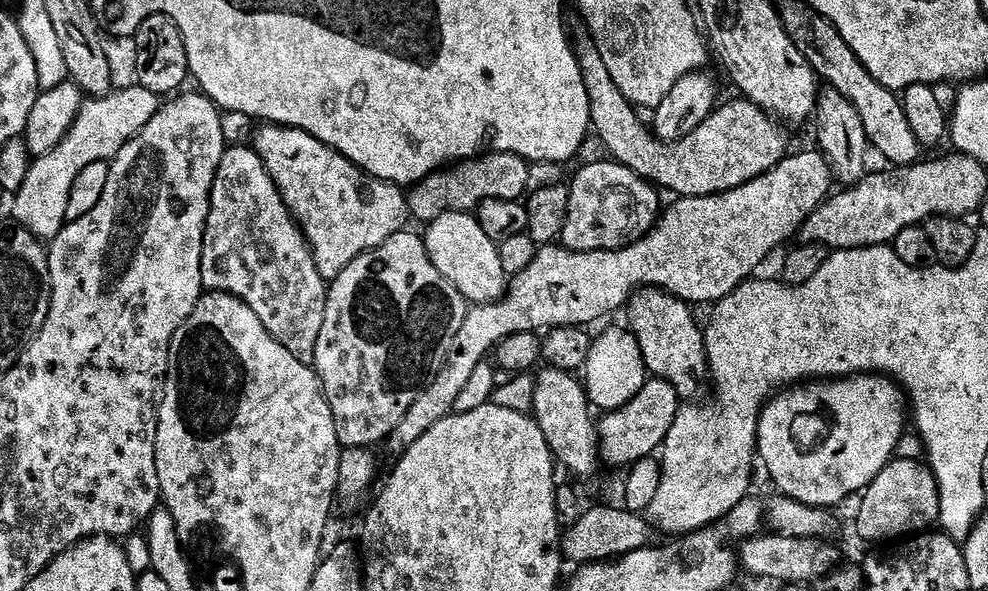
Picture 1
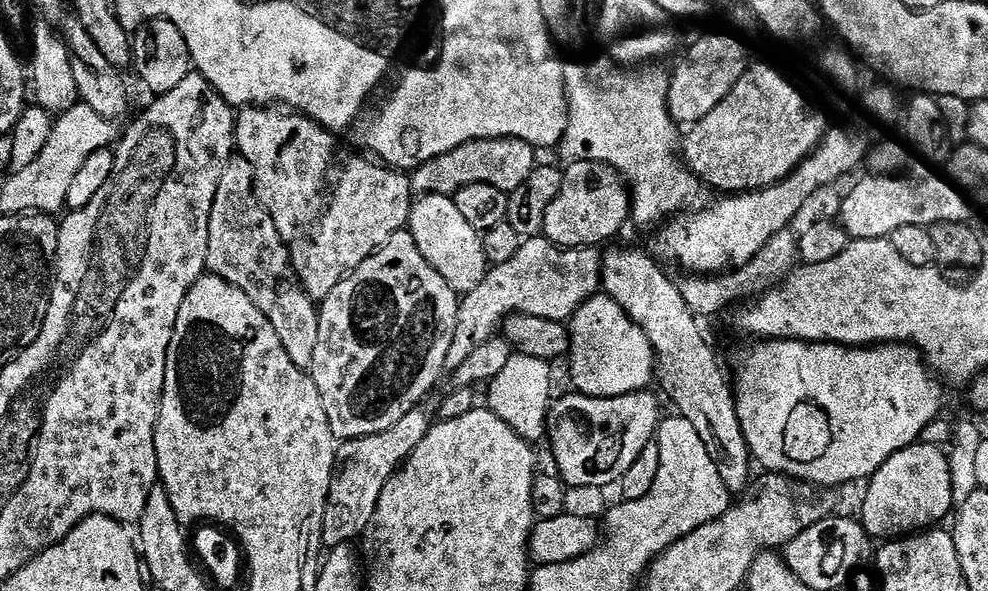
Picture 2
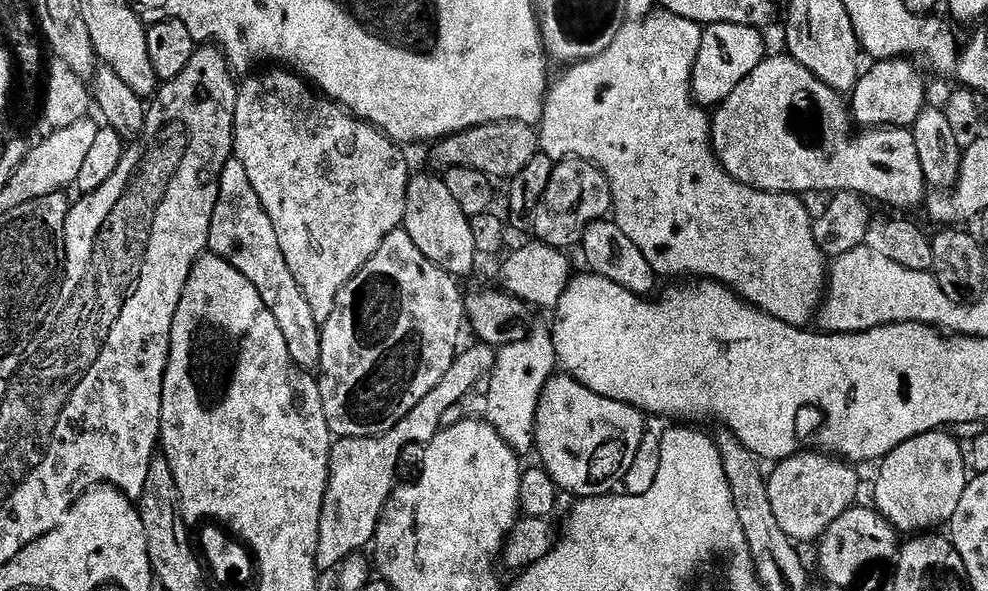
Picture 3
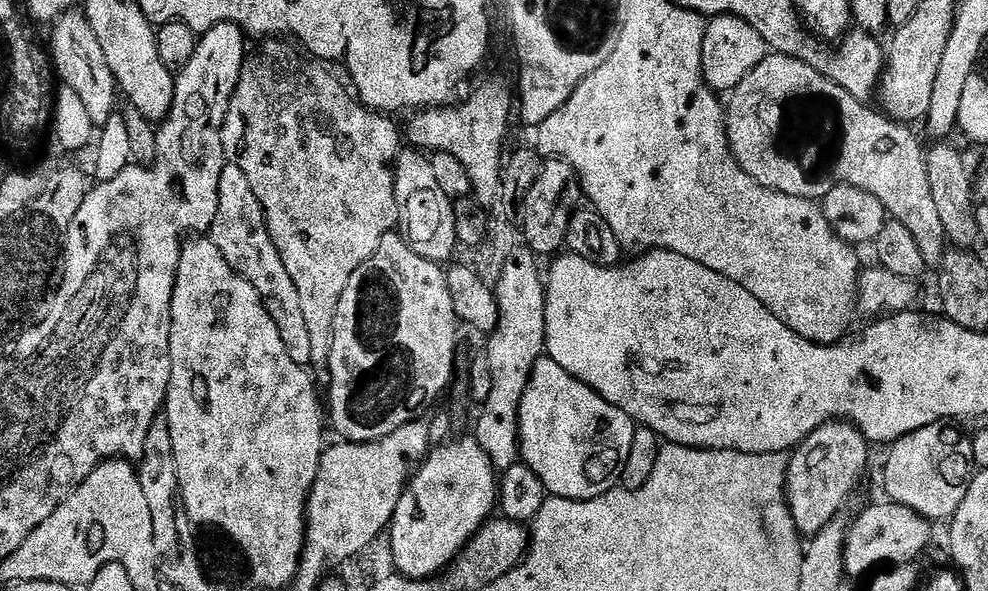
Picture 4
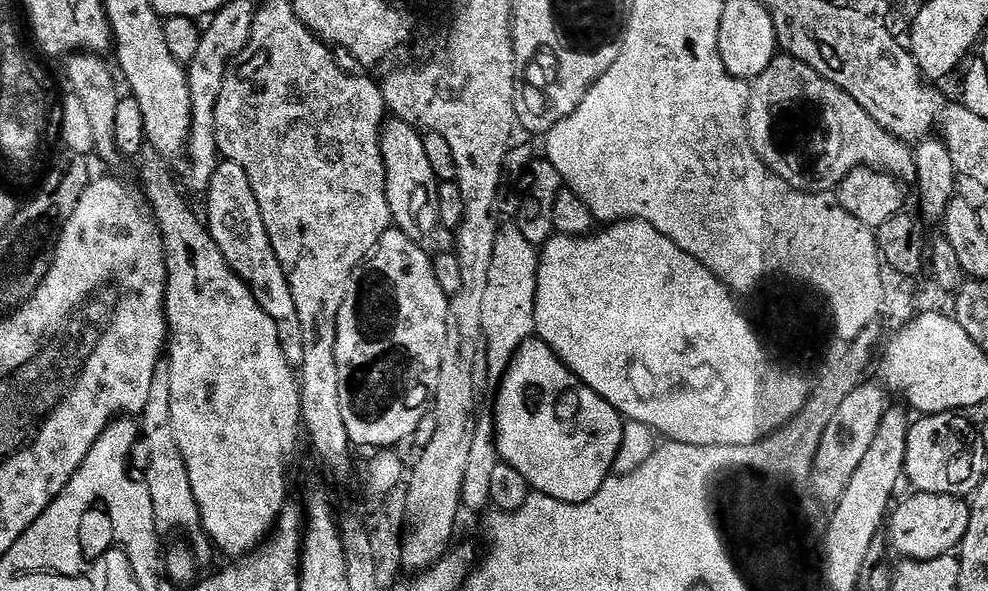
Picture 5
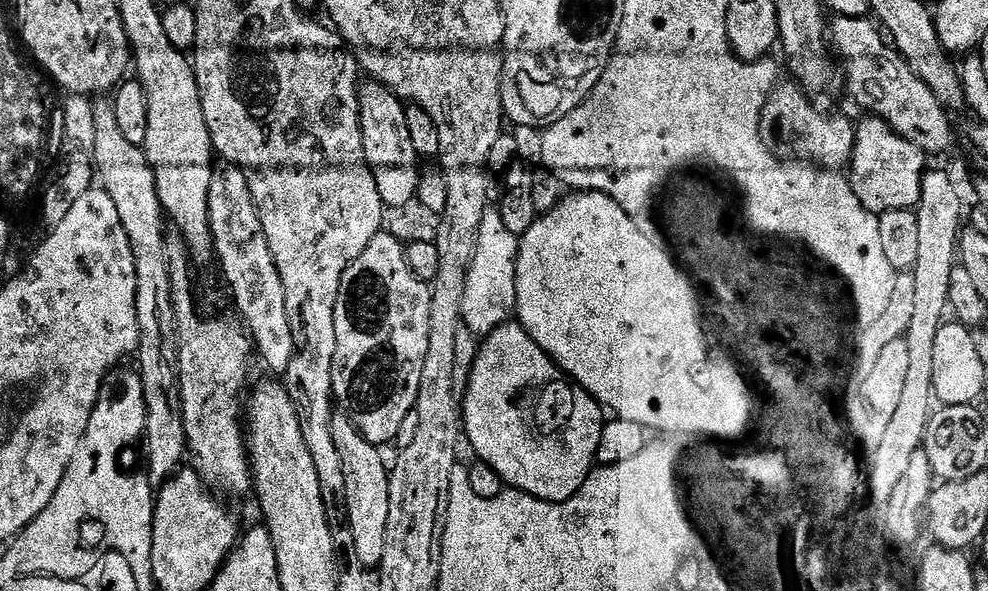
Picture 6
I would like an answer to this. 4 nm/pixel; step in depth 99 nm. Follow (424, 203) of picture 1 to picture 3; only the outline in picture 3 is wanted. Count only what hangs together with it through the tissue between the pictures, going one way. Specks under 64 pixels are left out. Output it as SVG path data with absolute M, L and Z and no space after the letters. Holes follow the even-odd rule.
M483 124L465 132L458 132L449 136L447 140L437 140L431 145L432 153L428 156L428 164L433 173L443 174L452 168L478 170L482 174L491 176L493 181L515 181L536 155L541 153L540 134L530 124Z

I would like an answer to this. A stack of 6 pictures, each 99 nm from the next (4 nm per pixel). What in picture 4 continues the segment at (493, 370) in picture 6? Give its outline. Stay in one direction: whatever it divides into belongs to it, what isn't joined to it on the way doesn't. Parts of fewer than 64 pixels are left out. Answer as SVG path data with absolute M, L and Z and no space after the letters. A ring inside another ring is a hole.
M545 354L541 356L540 361L534 366L532 376L526 386L526 394L522 394L519 415L519 459L527 464L530 470L541 479L548 496L557 496L567 500L593 500L612 491L621 483L621 476L627 464L627 458L630 457L630 450L634 443L637 427L636 421L631 420L621 408L606 402L606 398L602 398L590 386L586 386L578 378L574 378L569 372L562 370L562 366L558 366L558 362L554 362Z

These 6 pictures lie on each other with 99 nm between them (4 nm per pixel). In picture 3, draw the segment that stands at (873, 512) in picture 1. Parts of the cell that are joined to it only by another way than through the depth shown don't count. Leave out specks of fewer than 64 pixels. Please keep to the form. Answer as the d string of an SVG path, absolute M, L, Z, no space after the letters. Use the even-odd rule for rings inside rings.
M948 430L927 432L902 442L902 446L898 446L890 455L884 457L879 468L880 473L876 476L874 508L900 534L924 534L929 530L939 529L936 528L939 524L947 525L952 519L954 510L958 510L958 502L962 502L962 494L970 479L965 449Z

